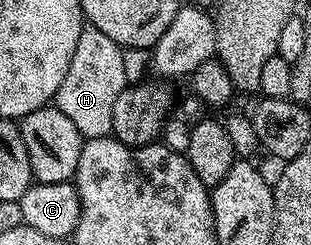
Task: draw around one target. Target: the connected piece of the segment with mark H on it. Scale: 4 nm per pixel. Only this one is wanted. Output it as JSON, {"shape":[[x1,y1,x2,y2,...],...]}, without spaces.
{"shape":[[87,25,79,33,71,65,67,65,67,77,63,77,63,85,57,90,55,106,75,124,75,129,79,129,85,139,104,139,112,132,111,113,119,93,127,86,125,55,123,48,111,41,107,33,99,33,99,29]]}

